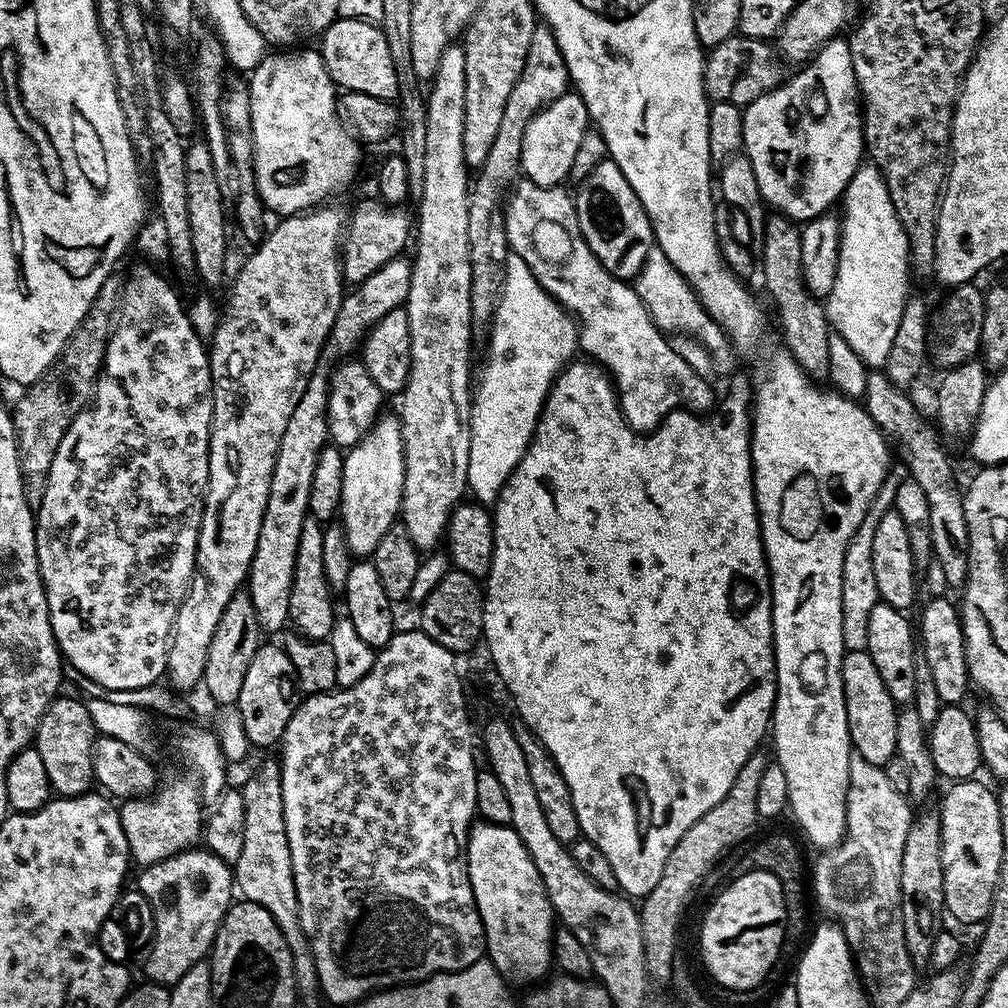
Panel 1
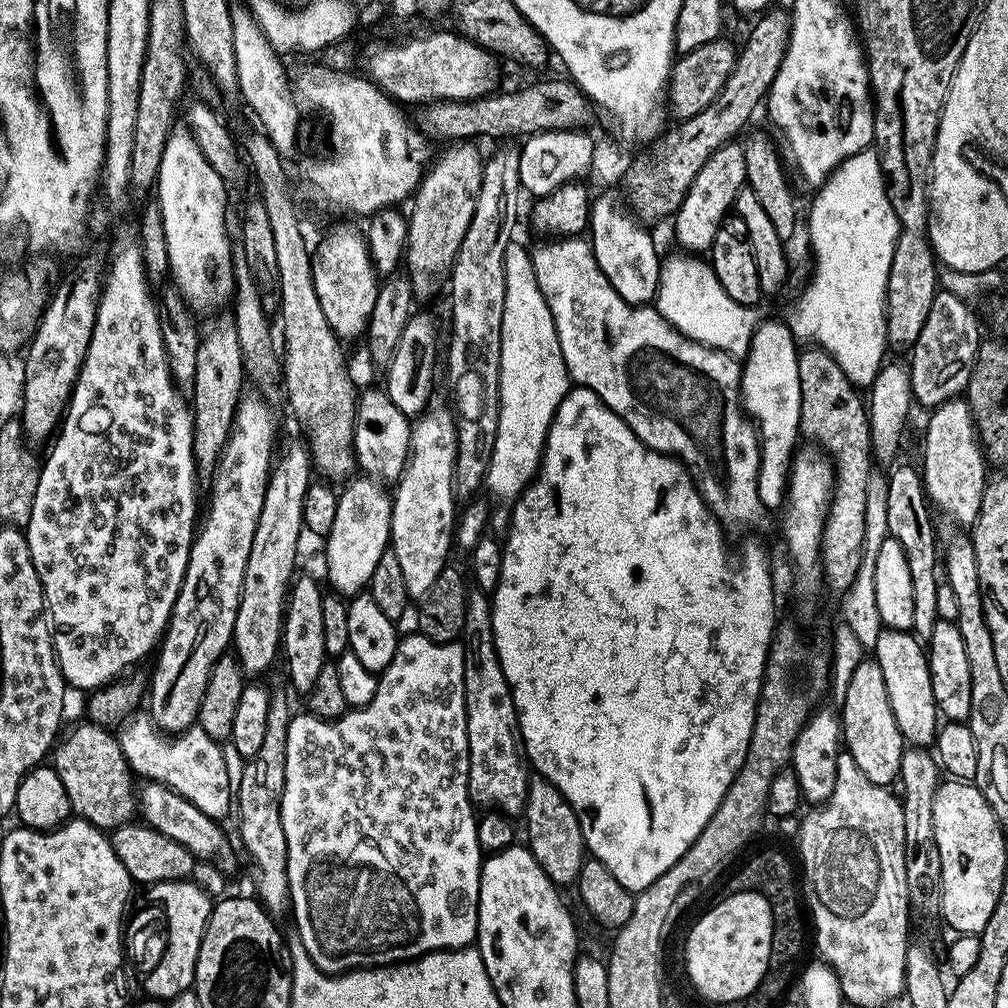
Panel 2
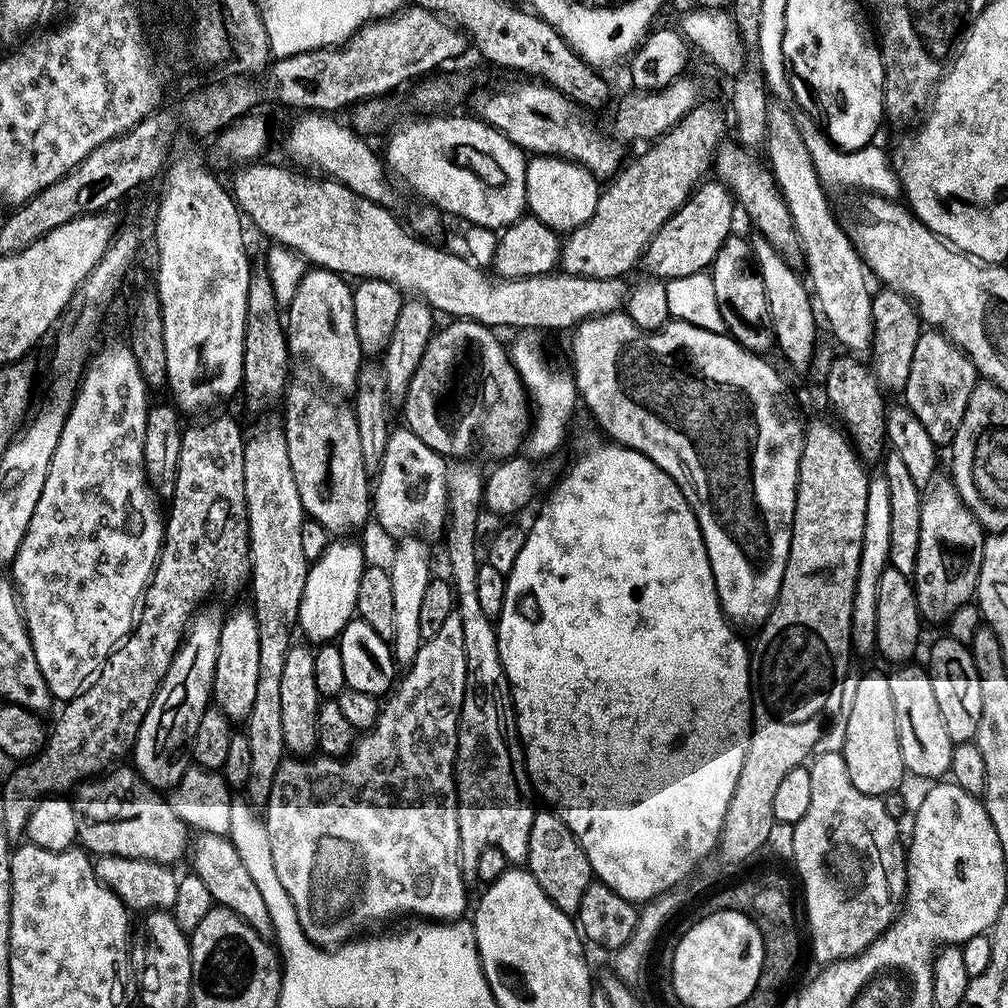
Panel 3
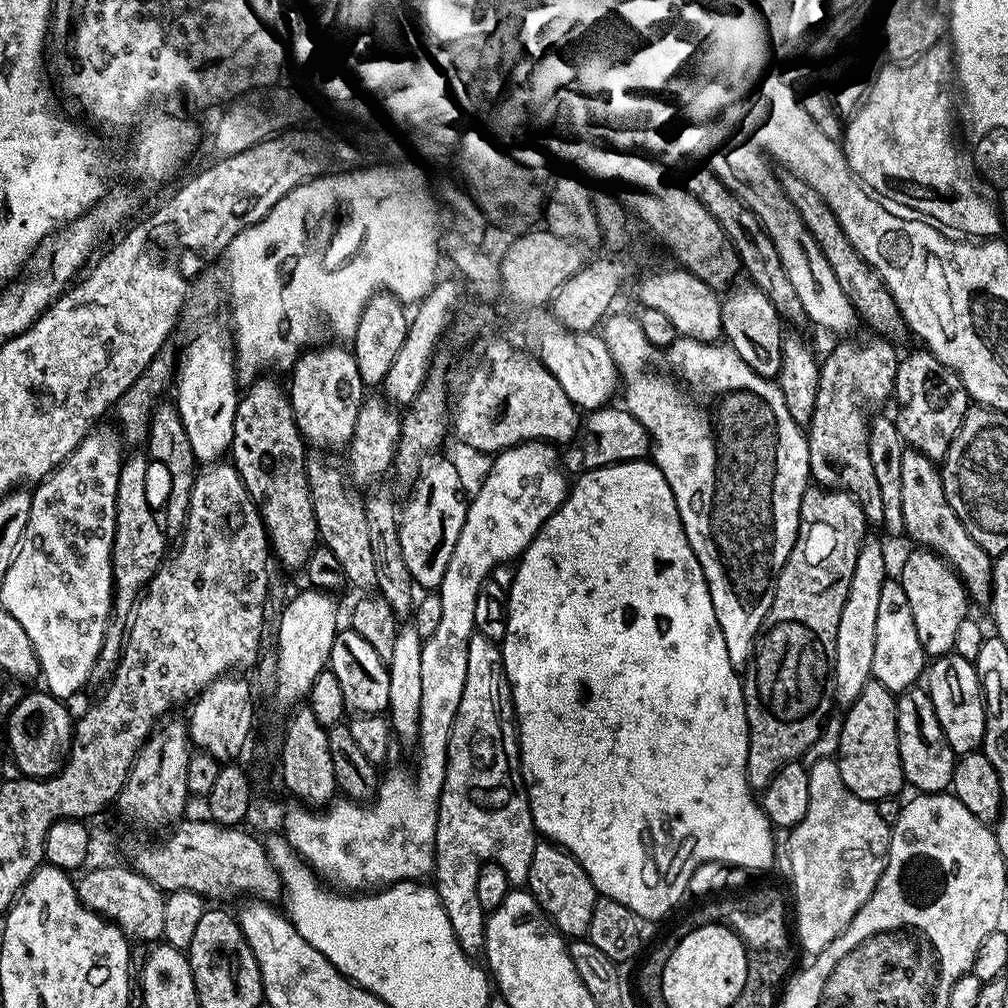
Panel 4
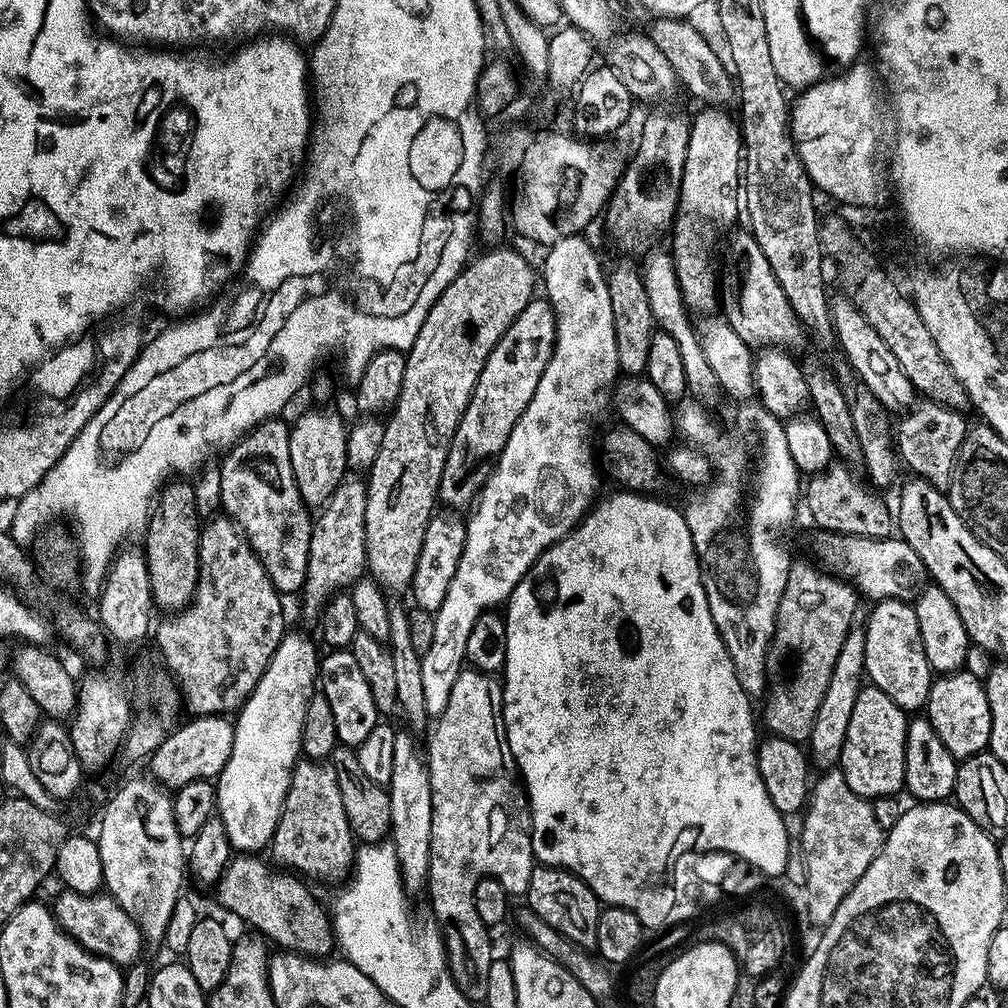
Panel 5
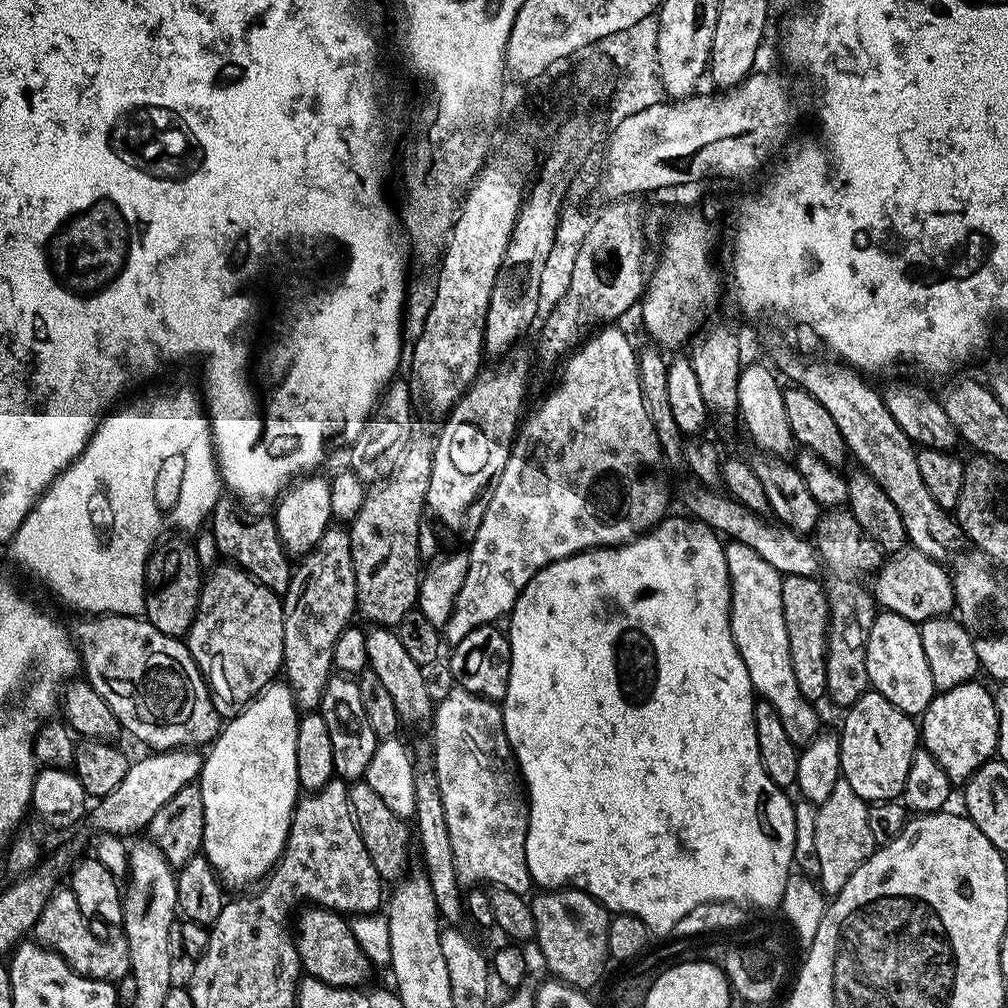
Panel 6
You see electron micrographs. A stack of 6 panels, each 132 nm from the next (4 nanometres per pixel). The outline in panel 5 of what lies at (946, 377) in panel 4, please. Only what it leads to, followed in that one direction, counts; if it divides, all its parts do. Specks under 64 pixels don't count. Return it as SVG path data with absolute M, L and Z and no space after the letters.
M924 398L913 403L894 424L894 447L899 459L909 468L913 477L930 482L930 486L944 490L952 481L952 471L958 450L968 433L969 421L964 421L963 411L947 408Z

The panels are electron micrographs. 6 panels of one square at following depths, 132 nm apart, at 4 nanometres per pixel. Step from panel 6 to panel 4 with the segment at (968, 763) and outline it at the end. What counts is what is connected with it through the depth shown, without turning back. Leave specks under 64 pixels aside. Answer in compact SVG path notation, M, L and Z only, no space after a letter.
M956 655L938 656L931 661L926 672L926 691L934 702L934 714L938 714L946 742L957 757L962 757L983 745L986 709L975 663L969 657L967 660L964 656Z

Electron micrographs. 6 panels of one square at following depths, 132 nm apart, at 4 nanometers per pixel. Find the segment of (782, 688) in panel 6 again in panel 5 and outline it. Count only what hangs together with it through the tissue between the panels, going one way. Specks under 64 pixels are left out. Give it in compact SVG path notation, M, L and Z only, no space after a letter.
M691 402L692 404L684 404L681 403L679 405L680 414L678 410L678 428L679 431L682 433L684 431L683 439L687 441L687 443L697 447L700 451L704 452L706 455L709 456L712 460L712 467L715 469L714 472L714 479L703 489L704 497L701 500L692 500L689 502L688 505L683 505L682 511L684 513L684 517L686 518L686 526L690 526L690 534L692 535L692 541L694 542L694 546L696 547L696 556L700 560L700 577L702 578L702 582L704 583L704 589L706 590L706 598L708 599L708 605L710 606L710 614L714 618L714 626L719 630L720 637L722 638L722 642L726 646L726 650L730 654L730 658L734 662L734 670L738 674L738 682L742 686L742 690L749 696L749 698L757 698L756 696L763 697L766 692L766 677L764 675L764 663L766 662L766 658L768 657L768 643L772 641L772 635L774 634L774 626L776 625L776 611L778 610L778 602L782 598L782 590L786 586L786 578L788 577L788 566L790 563L790 557L788 557L788 552L784 549L784 544L782 541L779 540L778 537L783 534L784 531L788 528L788 523L791 522L792 519L796 516L796 504L798 508L798 501L801 499L802 496L802 474L798 469L794 466L794 458L790 458L790 449L786 447L786 430L784 429L784 424L780 419L777 418L774 414L770 414L770 410L766 410L763 404L759 402L740 402L735 405L736 413L732 416L732 425L729 426L728 432L720 433L718 429L716 429L716 424L714 421L708 417L709 410L703 403L700 402Z

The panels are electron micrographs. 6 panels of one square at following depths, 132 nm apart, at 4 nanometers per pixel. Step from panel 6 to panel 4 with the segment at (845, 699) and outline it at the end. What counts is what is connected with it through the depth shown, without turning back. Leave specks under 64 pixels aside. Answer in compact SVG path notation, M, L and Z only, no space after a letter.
M871 338L872 340L864 340L861 344L844 344L848 342L840 342L836 349L829 354L828 357L823 357L820 366L820 385L818 386L818 398L814 398L814 414L812 415L811 424L807 425L806 435L808 438L808 470L811 479L815 481L819 487L831 488L838 492L849 492L856 501L862 506L864 511L864 519L869 525L875 526L882 525L883 512L882 512L882 499L879 493L877 477L874 474L873 463L870 462L870 446L868 445L868 432L869 432L869 417L864 417L864 403L867 400L884 400L893 395L896 386L896 365L898 363L898 355L896 356L897 345L893 341L883 338Z

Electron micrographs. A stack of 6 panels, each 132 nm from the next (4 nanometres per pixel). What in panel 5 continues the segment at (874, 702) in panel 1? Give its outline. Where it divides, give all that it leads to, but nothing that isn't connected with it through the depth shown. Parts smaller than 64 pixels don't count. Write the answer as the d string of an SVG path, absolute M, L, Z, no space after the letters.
M864 686L854 701L853 714L850 715L846 731L845 745L842 746L839 771L843 772L850 790L865 798L896 796L904 788L904 747L909 717L886 693L875 686Z

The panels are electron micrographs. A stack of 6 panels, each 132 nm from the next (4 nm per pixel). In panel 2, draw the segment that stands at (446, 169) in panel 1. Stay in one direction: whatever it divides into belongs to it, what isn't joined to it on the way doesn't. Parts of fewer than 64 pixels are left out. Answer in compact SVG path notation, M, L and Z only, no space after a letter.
M447 403L444 404L432 404L423 409L420 415L415 417L412 424L412 442L410 445L410 455L408 458L408 464L404 468L404 472L400 475L400 479L395 481L394 488L396 488L396 496L391 497L392 502L392 534L390 537L390 551L394 554L398 554L398 563L402 570L402 579L406 582L406 590L409 597L413 601L419 602L426 594L426 590L430 590L430 586L434 583L434 578L438 578L438 574L449 563L448 551L453 551L454 548L454 529L458 519L458 497L455 493L456 487L454 486L454 466L456 465L456 418L452 414L452 409Z

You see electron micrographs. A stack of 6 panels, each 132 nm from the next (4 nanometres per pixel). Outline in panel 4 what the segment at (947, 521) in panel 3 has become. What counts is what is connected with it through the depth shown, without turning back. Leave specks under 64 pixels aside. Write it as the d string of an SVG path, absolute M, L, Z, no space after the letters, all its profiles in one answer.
M923 546L911 549L913 552L904 560L898 579L906 598L910 602L910 611L914 614L914 630L918 630L918 642L922 642L925 657L947 656L953 651L956 639L960 636L960 627L968 616L970 597L964 589L960 577L951 564L938 553Z

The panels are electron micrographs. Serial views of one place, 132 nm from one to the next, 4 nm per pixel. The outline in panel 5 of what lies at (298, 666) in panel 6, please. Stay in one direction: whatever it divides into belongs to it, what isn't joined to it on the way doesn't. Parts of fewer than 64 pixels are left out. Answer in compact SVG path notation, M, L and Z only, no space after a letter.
M345 475L334 494L319 509L310 534L310 558L306 562L306 580L302 589L304 612L315 617L336 593L351 589L365 575L366 558L366 494L368 485L359 475Z

